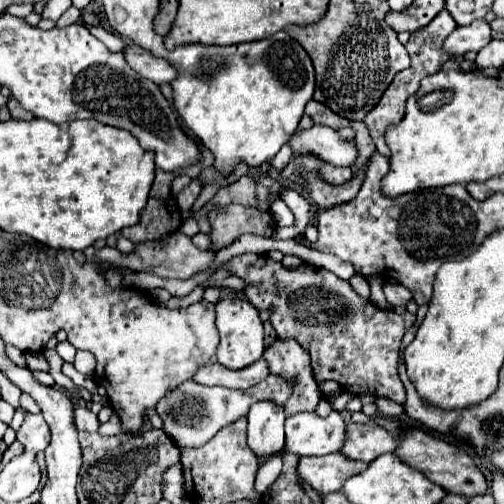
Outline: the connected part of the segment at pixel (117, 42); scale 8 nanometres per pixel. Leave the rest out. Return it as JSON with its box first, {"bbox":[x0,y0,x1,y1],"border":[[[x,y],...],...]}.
{"bbox":[87,27,127,51],"border":[[[87,27],[87,29],[91,29],[91,33],[93,33],[97,39],[101,39],[111,51],[125,51],[125,49],[127,49],[125,41],[123,41],[119,35],[111,33],[111,31],[103,29],[103,27]]]}

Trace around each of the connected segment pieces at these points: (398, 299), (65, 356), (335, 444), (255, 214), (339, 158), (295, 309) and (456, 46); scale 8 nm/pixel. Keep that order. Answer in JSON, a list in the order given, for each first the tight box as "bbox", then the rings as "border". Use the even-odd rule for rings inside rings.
[{"bbox":[383,283,413,305],"border":[[[387,283],[383,287],[383,291],[385,291],[385,297],[391,305],[407,305],[413,299],[413,293],[405,285],[399,285],[399,283],[397,285]]]},{"bbox":[57,341,75,363],"border":[[[63,341],[63,343],[57,343],[57,353],[61,355],[61,359],[63,361],[67,361],[67,363],[73,363],[73,357],[75,357],[75,347],[69,343],[69,341]]]},{"bbox":[283,413,345,455],"border":[[[297,413],[285,419],[283,453],[327,455],[339,451],[345,441],[345,421],[339,413],[319,417],[317,413]]]},{"bbox":[207,205,273,251],"border":[[[243,205],[213,207],[207,219],[211,225],[209,237],[213,243],[213,251],[231,245],[243,233],[253,233],[261,237],[273,235],[271,213],[261,213],[255,207],[243,207]]]},{"bbox":[289,125,357,167],"border":[[[313,125],[309,129],[297,129],[289,137],[289,147],[293,151],[293,157],[313,155],[323,159],[331,165],[343,165],[349,167],[357,159],[357,149],[353,141],[345,141],[339,137],[339,133],[325,125]]]},{"bbox":[223,253,415,405],"border":[[[245,253],[227,261],[223,269],[229,269],[249,283],[245,295],[253,307],[275,307],[271,323],[277,337],[293,337],[307,349],[317,381],[333,379],[353,395],[387,397],[399,405],[405,403],[405,389],[397,373],[397,357],[401,339],[415,323],[415,315],[407,311],[397,315],[395,311],[377,309],[369,299],[357,297],[349,281],[339,279],[323,267],[301,265],[289,271],[267,255]],[[275,285],[279,285],[281,293],[275,291]]]},{"bbox":[443,19,491,59],"border":[[[477,19],[471,25],[457,27],[445,41],[443,53],[451,59],[463,57],[467,51],[479,51],[491,41],[491,29],[485,19]]]}]

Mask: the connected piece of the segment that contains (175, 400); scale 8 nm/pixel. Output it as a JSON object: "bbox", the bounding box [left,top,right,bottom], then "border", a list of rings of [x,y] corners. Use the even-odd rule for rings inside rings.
{"bbox":[157,375,295,449],"border":[[[267,375],[261,383],[249,387],[245,391],[233,391],[233,389],[225,389],[225,387],[207,387],[207,385],[197,385],[193,381],[185,381],[183,385],[173,389],[171,393],[167,393],[157,403],[157,413],[163,419],[165,433],[169,433],[173,439],[177,439],[181,449],[191,447],[191,445],[205,445],[205,441],[209,441],[221,427],[225,427],[225,425],[233,423],[237,417],[245,415],[255,401],[271,399],[271,401],[283,405],[295,389],[293,383],[295,383],[293,379],[289,381],[281,375]]]}

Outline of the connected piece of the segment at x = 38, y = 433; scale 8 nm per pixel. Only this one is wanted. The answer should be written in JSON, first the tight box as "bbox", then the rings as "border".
{"bbox":[17,413,49,451],"border":[[[41,413],[25,417],[23,425],[17,431],[17,441],[23,443],[25,451],[45,451],[45,447],[49,445],[49,425],[41,417]]]}

